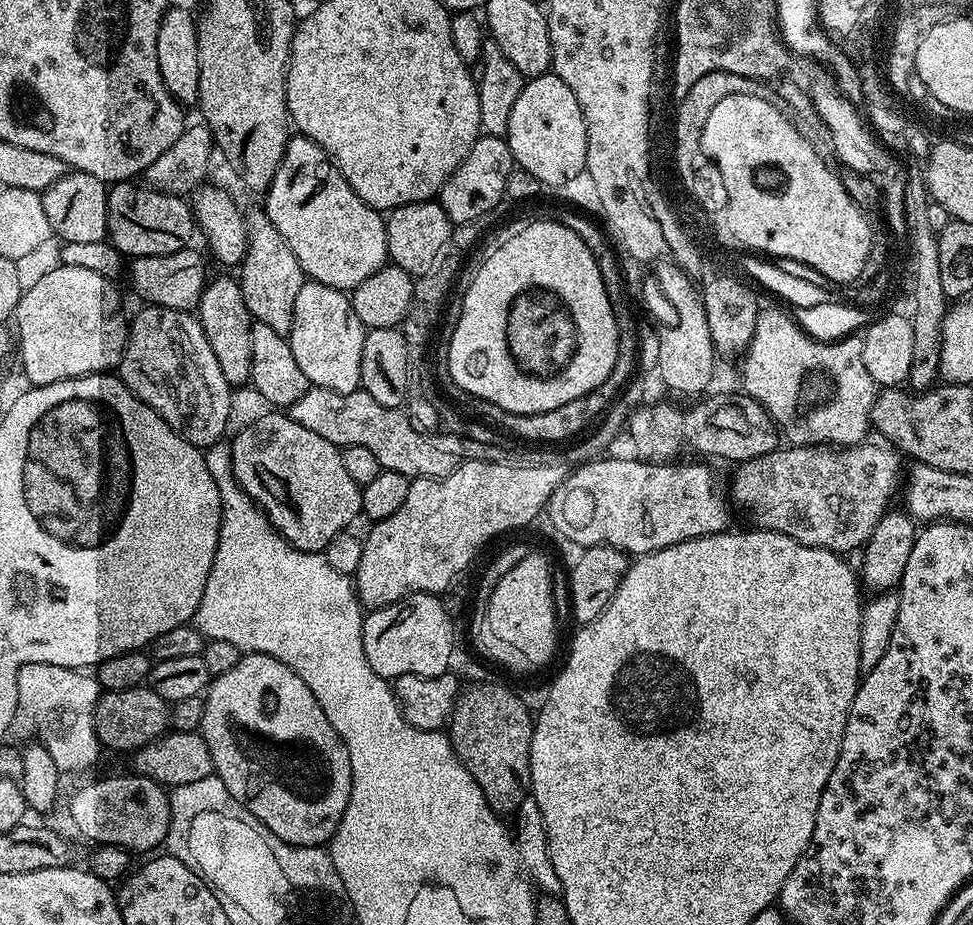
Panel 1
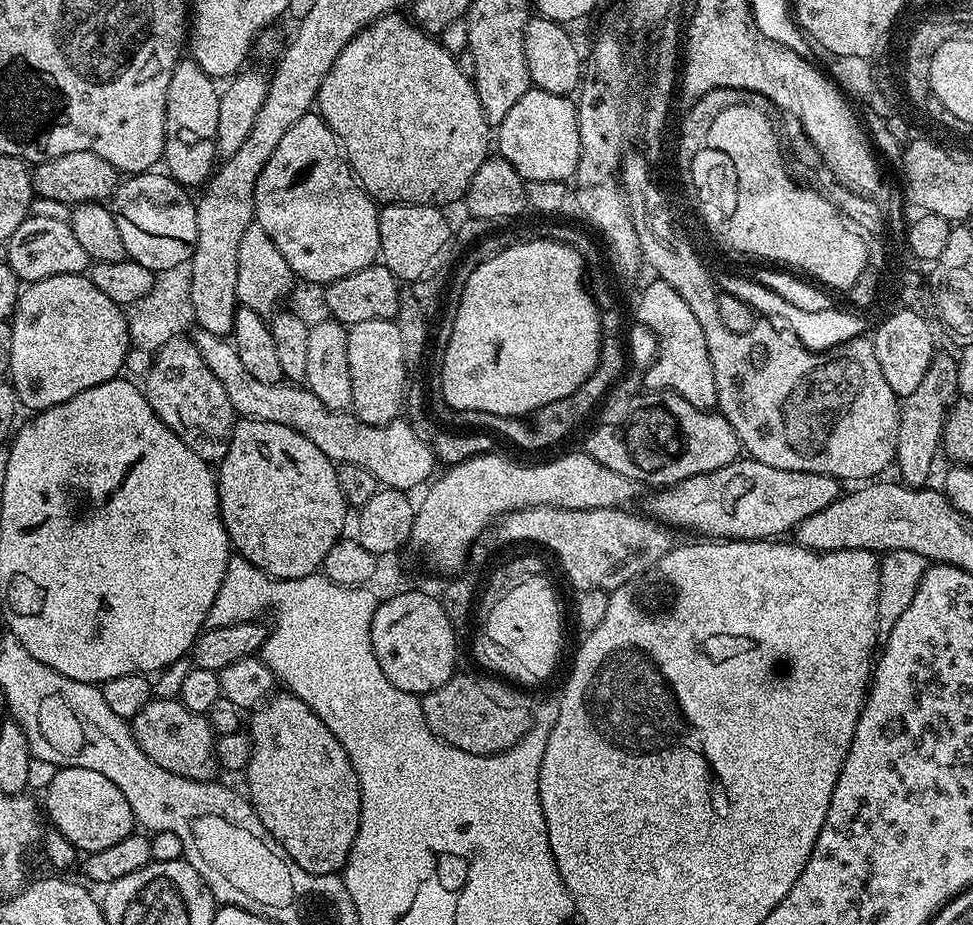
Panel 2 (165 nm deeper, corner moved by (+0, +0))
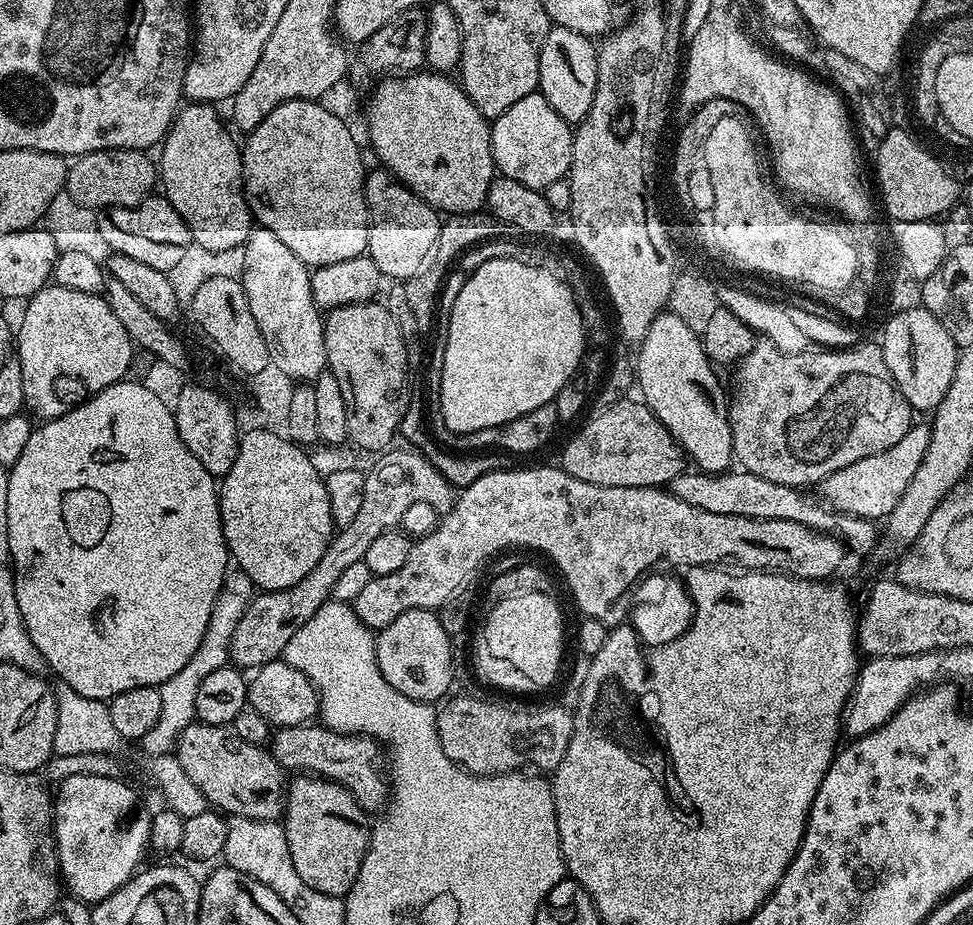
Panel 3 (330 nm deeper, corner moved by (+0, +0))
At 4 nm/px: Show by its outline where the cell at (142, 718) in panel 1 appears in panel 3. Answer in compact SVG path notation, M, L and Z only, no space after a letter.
M193 722L176 739L174 755L186 772L186 778L198 786L213 809L242 820L279 821L283 817L285 769L272 757L271 751L258 744L242 742L231 727Z

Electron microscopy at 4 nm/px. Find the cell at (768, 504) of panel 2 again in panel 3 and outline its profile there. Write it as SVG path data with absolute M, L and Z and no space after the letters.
M913 426L890 450L882 450L882 454L870 454L870 458L861 458L859 462L850 462L850 466L842 466L842 470L834 470L818 485L819 495L824 503L843 512L846 516L866 518L873 522L883 521L898 506L898 498L906 494L906 486L914 474L918 474L918 466L922 466L922 458L926 458L926 448L930 442L928 428Z

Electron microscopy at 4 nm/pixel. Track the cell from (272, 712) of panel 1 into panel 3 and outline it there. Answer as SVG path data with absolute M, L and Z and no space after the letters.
M300 774L287 781L282 823L298 878L310 890L341 898L347 896L368 849L370 816L363 806L342 785Z

